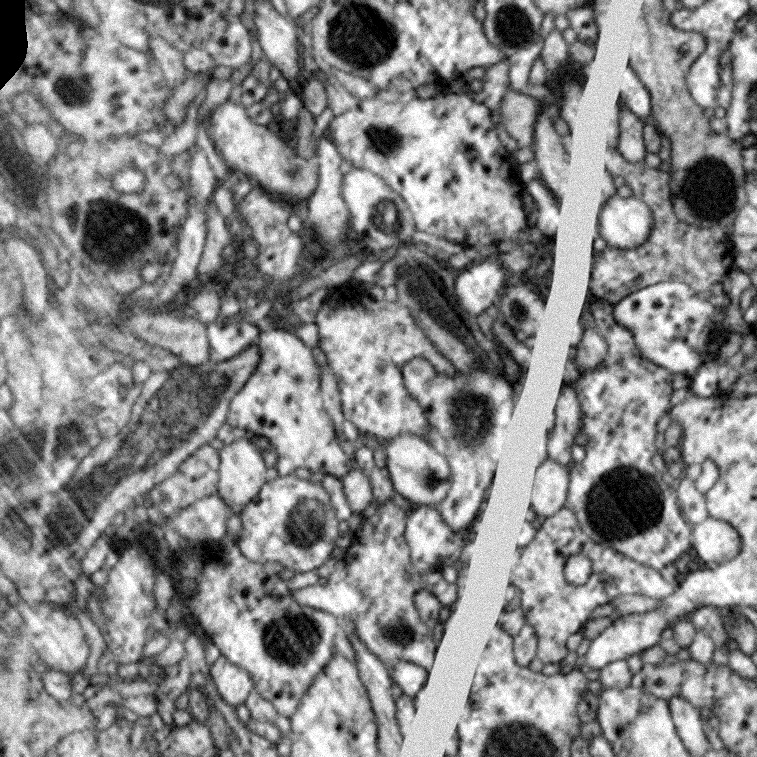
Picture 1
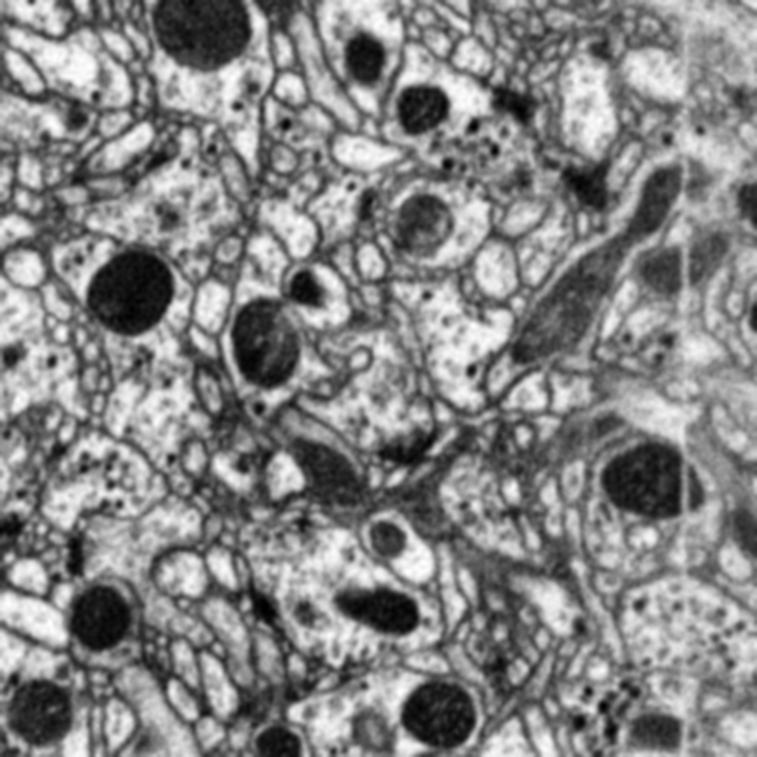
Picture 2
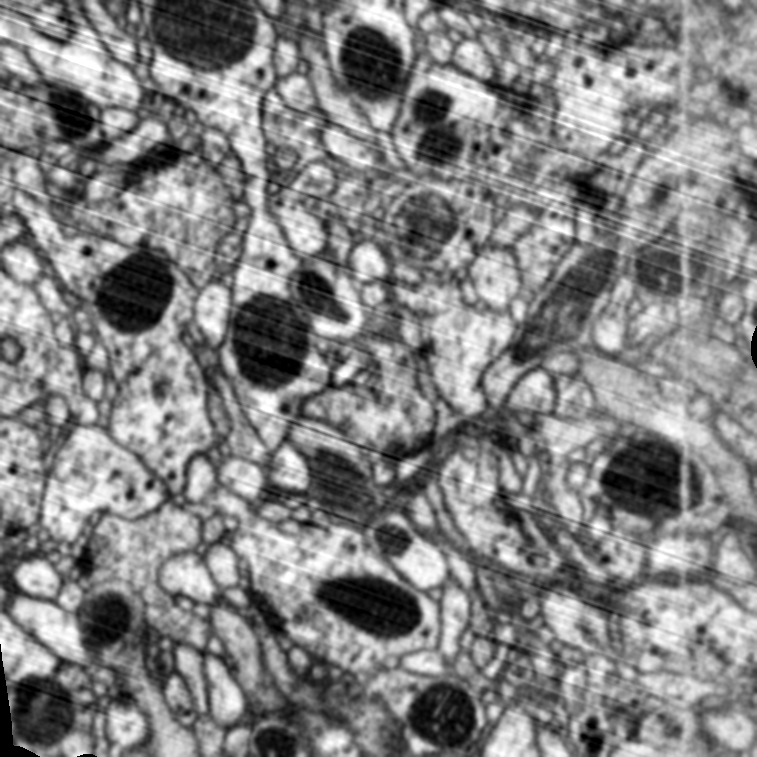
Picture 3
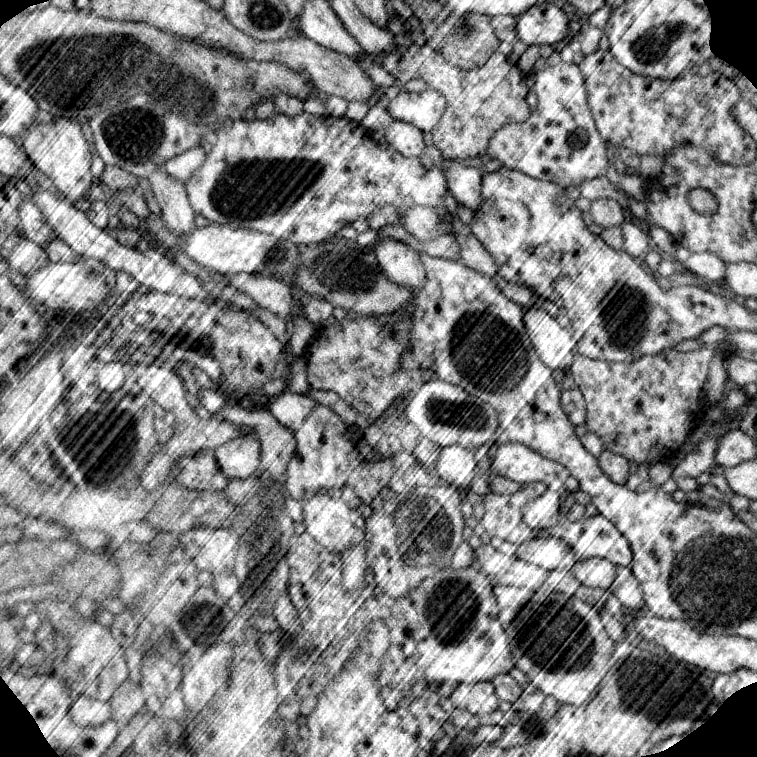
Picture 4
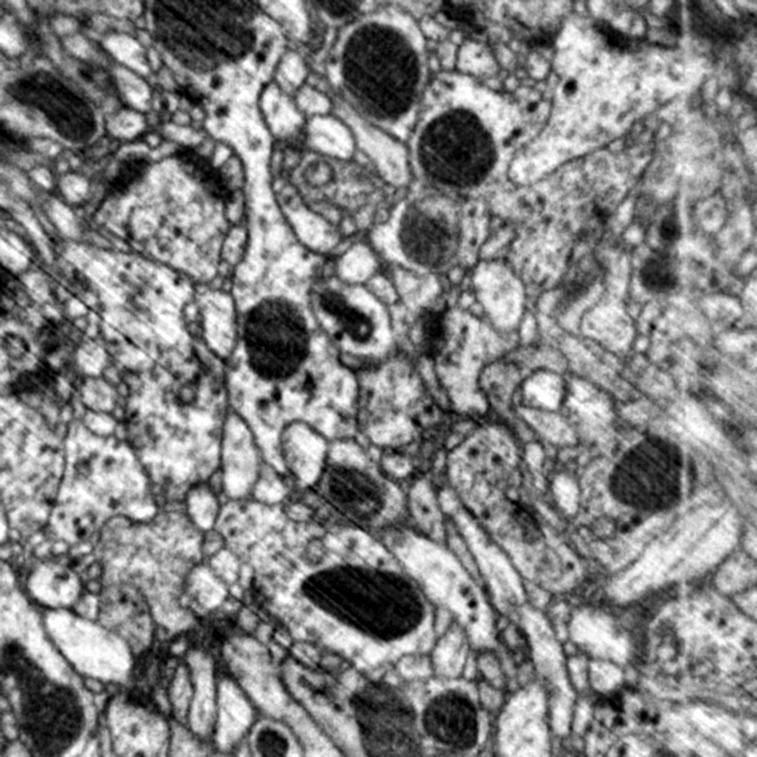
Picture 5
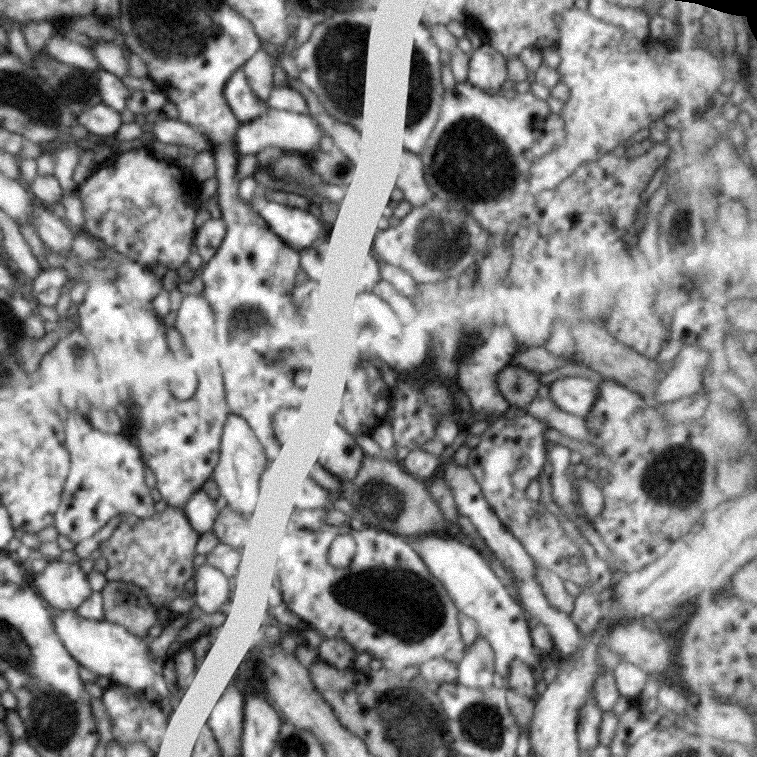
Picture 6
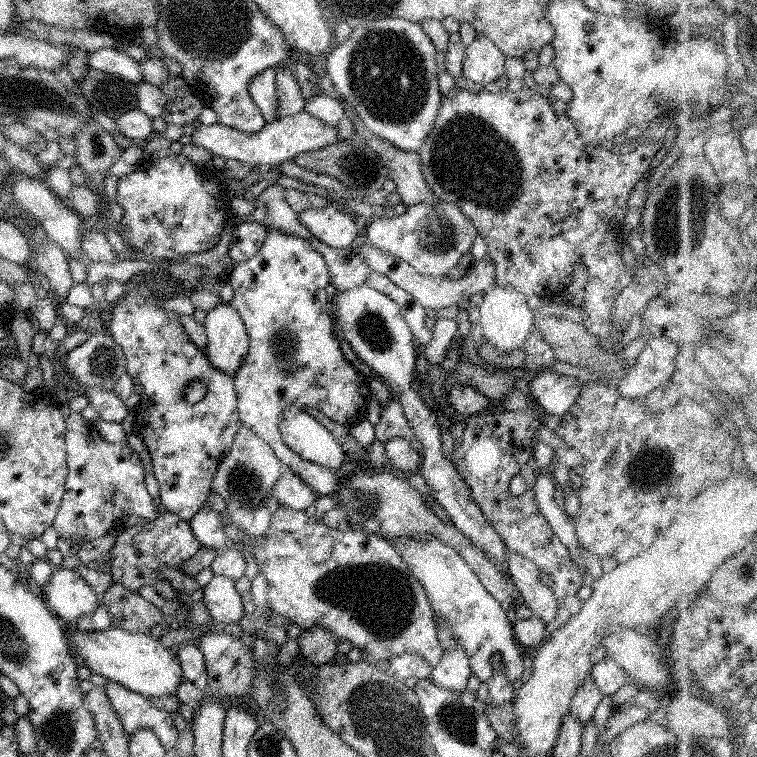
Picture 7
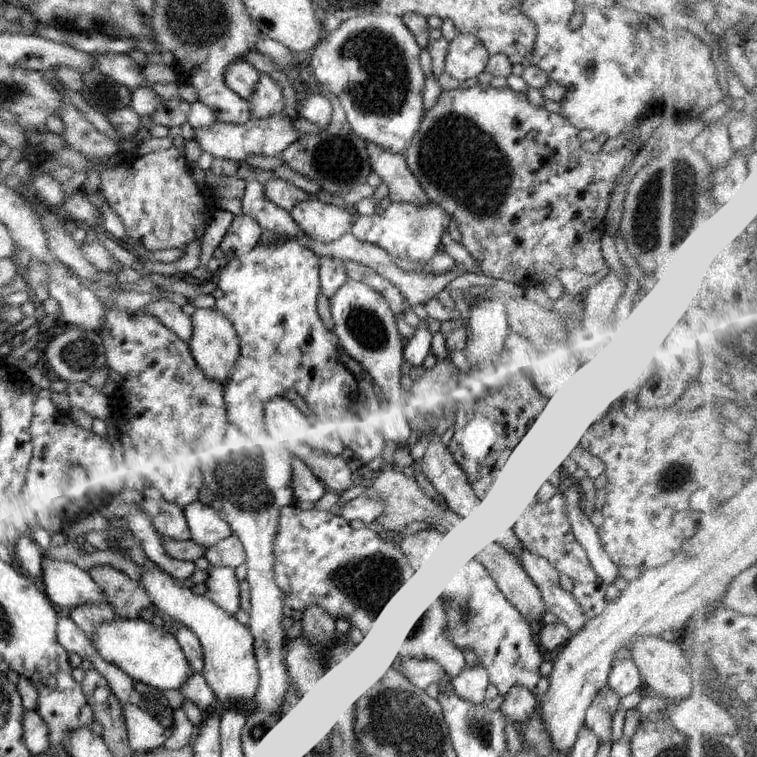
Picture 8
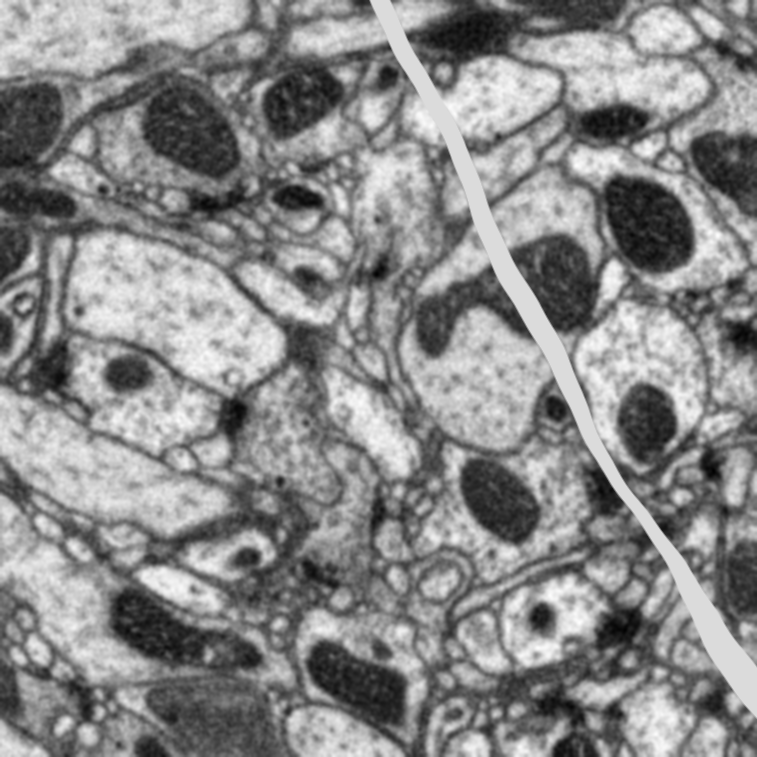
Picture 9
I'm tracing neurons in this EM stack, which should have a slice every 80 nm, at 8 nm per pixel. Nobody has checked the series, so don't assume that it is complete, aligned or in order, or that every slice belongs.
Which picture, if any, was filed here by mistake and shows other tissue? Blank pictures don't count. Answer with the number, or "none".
9

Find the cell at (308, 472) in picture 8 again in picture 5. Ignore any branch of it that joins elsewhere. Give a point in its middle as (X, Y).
(271, 489)

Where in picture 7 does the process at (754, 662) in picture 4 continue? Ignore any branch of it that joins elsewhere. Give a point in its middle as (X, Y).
(291, 3)

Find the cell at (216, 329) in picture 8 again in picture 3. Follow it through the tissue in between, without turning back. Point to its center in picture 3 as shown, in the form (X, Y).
(212, 309)

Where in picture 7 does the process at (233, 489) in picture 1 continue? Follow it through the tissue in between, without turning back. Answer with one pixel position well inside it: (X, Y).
(507, 320)

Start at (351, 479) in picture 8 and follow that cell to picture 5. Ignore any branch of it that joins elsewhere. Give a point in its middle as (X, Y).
(204, 19)

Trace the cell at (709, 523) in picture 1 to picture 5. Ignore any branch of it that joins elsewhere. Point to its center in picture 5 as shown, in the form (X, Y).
(15, 256)

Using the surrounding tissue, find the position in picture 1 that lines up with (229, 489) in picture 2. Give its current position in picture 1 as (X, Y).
(527, 288)

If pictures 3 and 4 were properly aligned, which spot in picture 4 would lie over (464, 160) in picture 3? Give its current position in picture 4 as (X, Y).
(428, 608)

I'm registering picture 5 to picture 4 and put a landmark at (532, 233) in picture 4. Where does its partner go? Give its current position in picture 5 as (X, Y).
(170, 414)

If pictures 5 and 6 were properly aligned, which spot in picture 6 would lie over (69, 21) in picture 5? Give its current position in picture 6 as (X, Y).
(39, 16)

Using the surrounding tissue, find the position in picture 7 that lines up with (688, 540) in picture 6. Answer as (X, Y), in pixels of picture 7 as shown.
(665, 537)

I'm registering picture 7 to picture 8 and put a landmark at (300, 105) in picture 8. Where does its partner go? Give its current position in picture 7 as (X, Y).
(317, 110)

